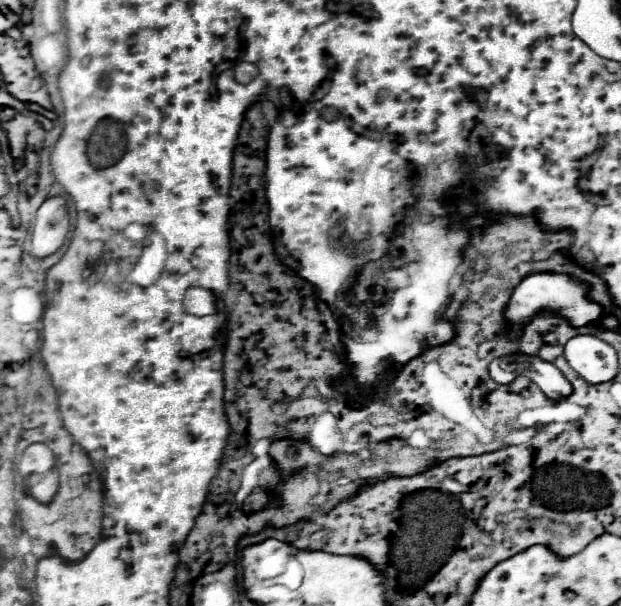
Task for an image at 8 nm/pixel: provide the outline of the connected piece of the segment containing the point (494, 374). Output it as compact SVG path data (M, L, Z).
M492 364L488 366L488 372L490 372L490 378L492 378L494 382L498 382L498 384L510 384L512 378L516 376L516 372L504 372L504 370L500 370L500 368L492 370Z

